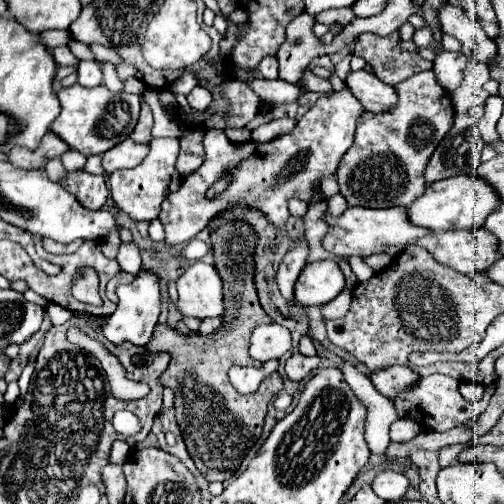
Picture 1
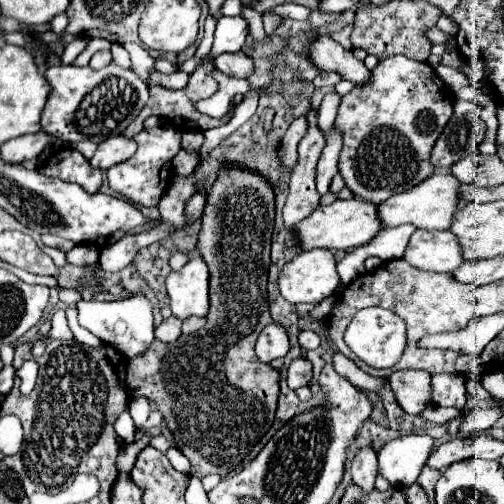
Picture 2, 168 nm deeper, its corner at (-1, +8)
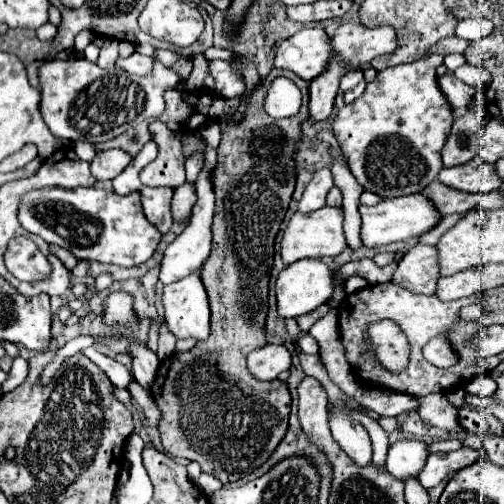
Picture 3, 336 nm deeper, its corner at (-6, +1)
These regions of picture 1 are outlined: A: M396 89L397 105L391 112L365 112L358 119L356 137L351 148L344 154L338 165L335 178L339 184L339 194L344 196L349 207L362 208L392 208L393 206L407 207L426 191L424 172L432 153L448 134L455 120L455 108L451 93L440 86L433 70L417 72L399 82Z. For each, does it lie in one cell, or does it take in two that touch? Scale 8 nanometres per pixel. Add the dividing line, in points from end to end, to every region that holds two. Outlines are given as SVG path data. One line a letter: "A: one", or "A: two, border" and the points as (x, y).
A: one

